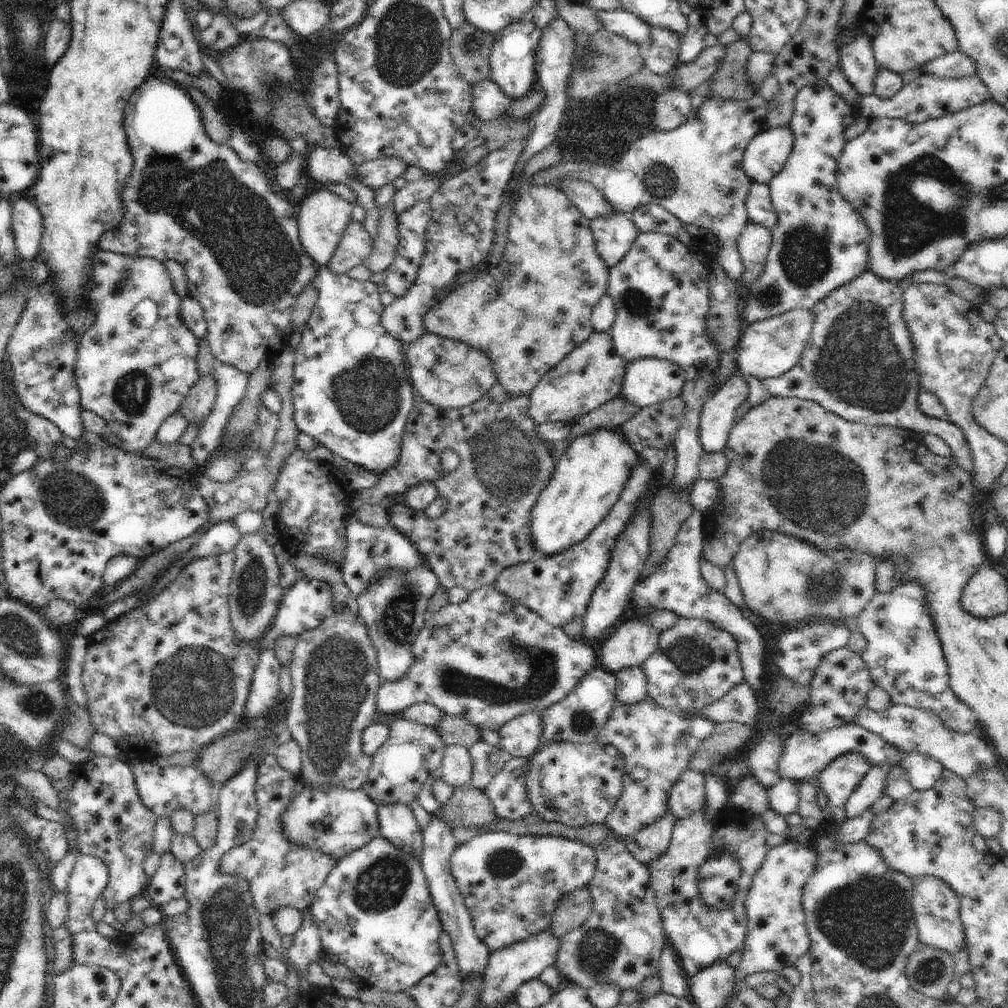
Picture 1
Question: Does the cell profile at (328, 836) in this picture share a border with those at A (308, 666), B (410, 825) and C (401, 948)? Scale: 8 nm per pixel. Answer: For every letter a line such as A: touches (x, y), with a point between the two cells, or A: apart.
A: touches (329, 786)
B: touches (378, 820)
C: touches (358, 848)

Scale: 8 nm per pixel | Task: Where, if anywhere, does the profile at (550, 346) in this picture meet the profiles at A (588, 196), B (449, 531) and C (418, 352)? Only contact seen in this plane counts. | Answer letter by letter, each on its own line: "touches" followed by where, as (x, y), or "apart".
A: touches (574, 203)
B: touches (508, 391)
C: touches (470, 346)

